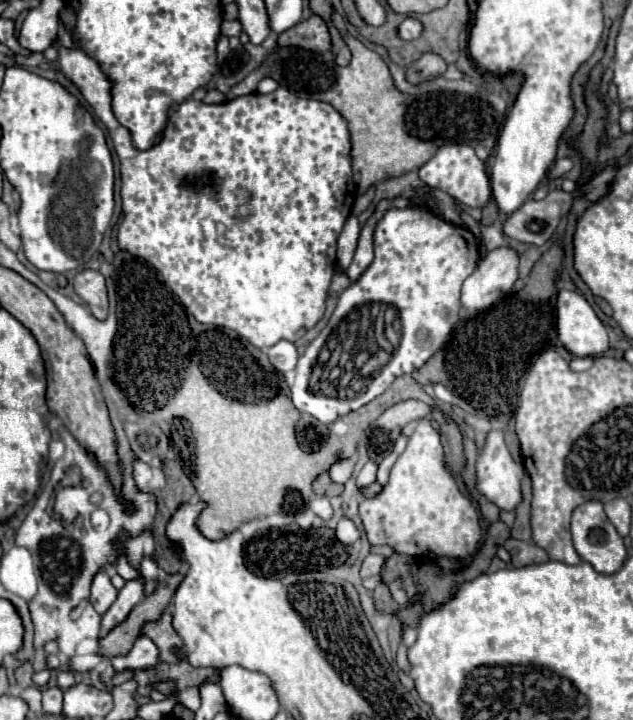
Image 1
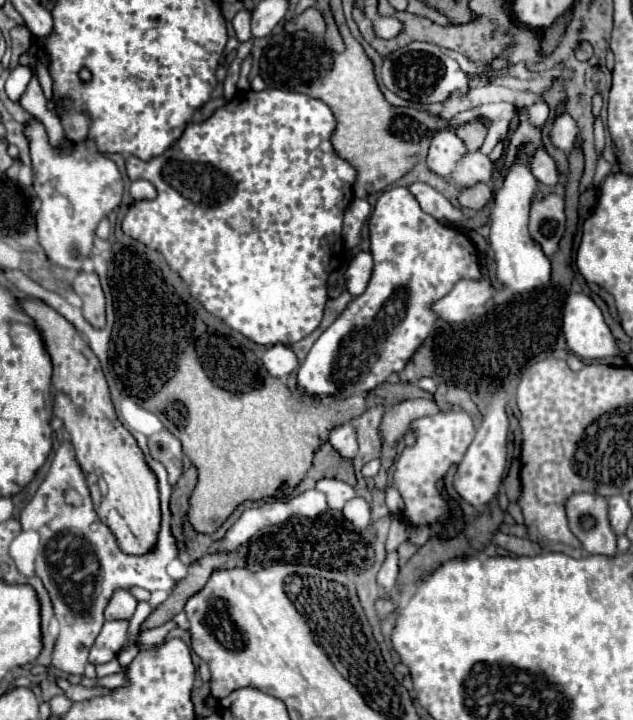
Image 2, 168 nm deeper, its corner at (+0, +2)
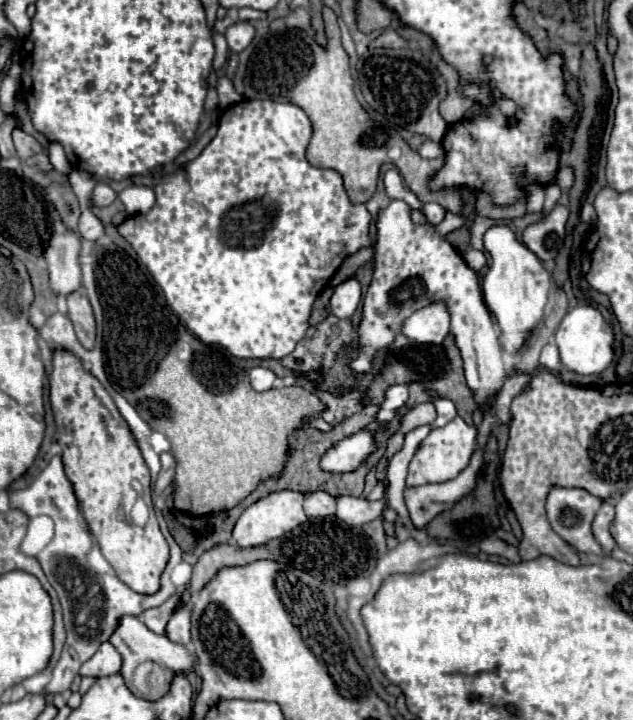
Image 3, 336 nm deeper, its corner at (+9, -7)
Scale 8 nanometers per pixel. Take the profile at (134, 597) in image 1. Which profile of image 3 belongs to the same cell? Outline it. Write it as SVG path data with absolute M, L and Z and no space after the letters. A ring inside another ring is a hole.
M104 641L100 649L80 667L80 675L88 677L106 677L118 673L122 667L122 657L110 641Z

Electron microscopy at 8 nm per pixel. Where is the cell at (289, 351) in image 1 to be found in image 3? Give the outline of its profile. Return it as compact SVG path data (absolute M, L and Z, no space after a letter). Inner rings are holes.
M254 367L250 371L250 381L252 381L252 387L256 391L272 389L274 387L274 379L276 379L276 375L270 369L266 369L266 367Z

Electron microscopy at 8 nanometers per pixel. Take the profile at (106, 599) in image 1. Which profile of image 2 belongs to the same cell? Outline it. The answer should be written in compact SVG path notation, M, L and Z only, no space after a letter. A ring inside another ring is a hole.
M117 590L105 608L105 620L131 620L135 614L137 600L127 590Z

